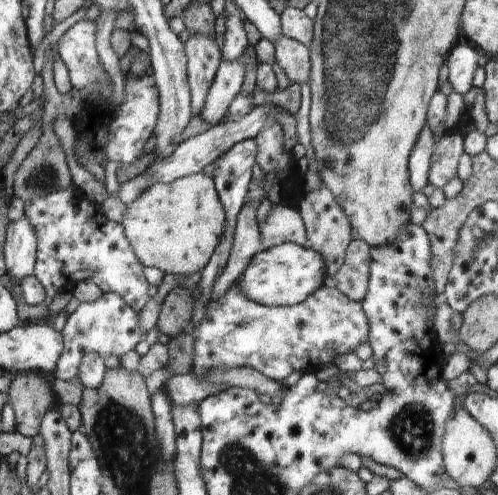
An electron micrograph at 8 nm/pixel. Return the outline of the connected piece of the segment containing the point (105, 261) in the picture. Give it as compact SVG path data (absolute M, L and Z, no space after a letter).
M73 184L25 202L23 216L33 225L37 236L33 275L44 287L45 303L49 305L58 292L72 290L80 280L90 278L103 294L116 293L139 313L149 299L146 293L149 284L142 272L143 263L136 258L123 226L108 219L100 206L85 197L78 198L77 192Z

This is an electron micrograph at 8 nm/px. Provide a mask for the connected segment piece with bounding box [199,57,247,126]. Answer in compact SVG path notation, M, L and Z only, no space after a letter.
M244 57L223 60L204 100L204 108L200 110L199 116L202 120L212 126L220 124L232 100L241 92L246 68L247 62Z

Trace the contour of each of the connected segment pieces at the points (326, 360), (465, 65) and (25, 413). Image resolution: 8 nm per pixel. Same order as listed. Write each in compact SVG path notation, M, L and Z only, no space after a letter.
M329 282L294 306L260 305L246 297L238 283L234 284L219 299L208 302L203 320L191 332L194 336L194 376L204 375L211 369L226 371L247 367L276 381L286 379L295 371L334 364L339 355L354 353L369 341L369 325L361 302L352 301Z
M457 43L445 60L444 66L449 71L447 81L462 97L473 88L474 72L479 67L480 54L476 48L470 48L469 44Z
M16 373L8 390L8 403L16 415L19 434L34 439L39 436L47 411L57 407L58 400L50 386L50 377L37 373Z

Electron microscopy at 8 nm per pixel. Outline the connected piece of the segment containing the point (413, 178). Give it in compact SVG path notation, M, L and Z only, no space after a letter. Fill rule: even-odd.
M426 125L409 157L409 182L416 193L421 192L422 188L429 184L427 177L434 148L435 139L432 130Z

